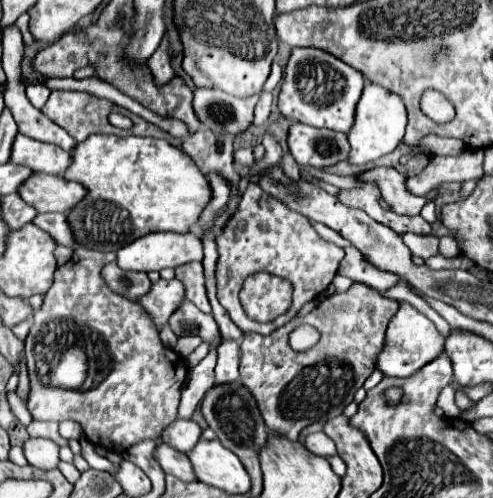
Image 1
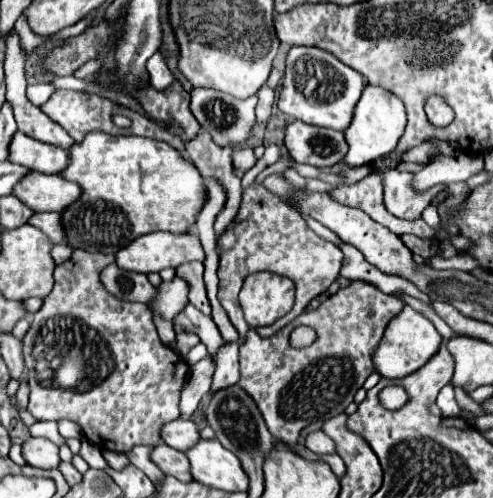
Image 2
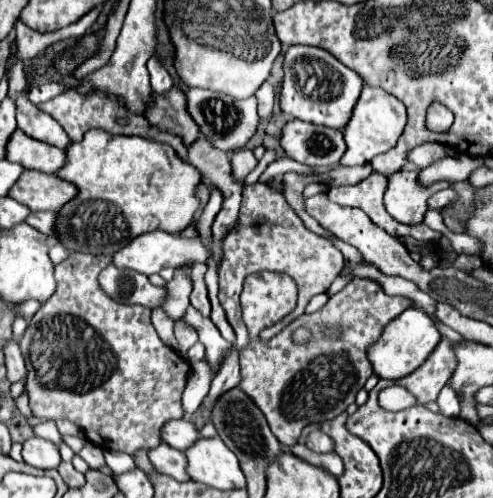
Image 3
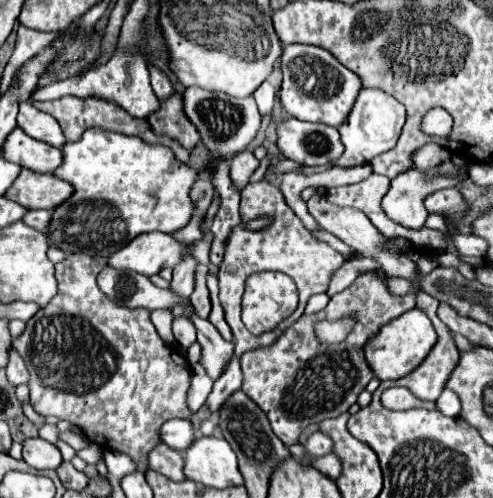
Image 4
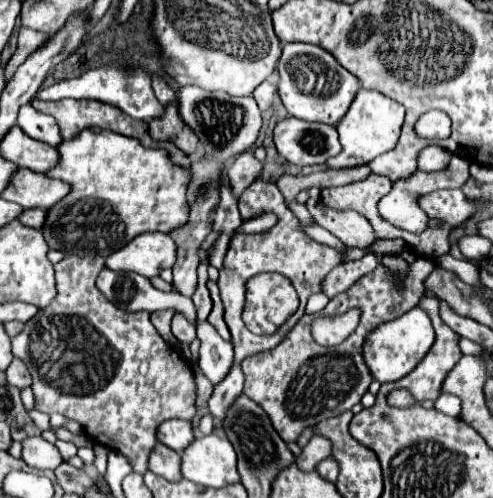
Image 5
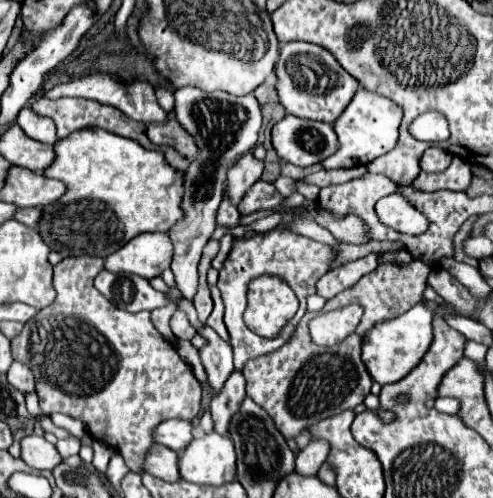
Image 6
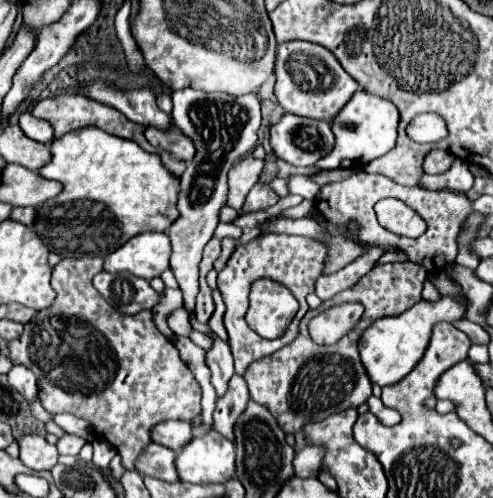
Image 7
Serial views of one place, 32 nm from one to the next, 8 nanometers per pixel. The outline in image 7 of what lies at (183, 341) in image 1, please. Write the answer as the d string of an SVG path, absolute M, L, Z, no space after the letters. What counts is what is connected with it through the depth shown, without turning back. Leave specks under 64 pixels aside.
M178 308L174 310L170 316L168 316L168 326L174 334L182 334L182 336L188 336L190 332L190 320L188 320L188 312L184 308Z

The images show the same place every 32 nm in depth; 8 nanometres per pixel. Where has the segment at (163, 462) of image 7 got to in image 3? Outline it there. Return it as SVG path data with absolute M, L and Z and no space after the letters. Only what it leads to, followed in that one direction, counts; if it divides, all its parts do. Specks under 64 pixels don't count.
M160 442L160 446L156 446L148 452L148 458L152 460L152 466L154 466L156 472L172 476L178 482L190 480L188 474L186 474L186 456L184 456L184 452L174 450L168 444Z

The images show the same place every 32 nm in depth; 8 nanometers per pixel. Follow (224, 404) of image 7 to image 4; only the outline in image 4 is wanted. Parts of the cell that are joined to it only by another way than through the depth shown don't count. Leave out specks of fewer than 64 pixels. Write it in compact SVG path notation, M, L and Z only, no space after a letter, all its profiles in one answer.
M236 356L230 360L226 372L214 382L214 388L208 396L208 408L212 414L218 414L218 408L224 408L224 404L228 402L228 398L232 396L232 392L238 392L242 388L242 370L240 370L240 362L236 360Z

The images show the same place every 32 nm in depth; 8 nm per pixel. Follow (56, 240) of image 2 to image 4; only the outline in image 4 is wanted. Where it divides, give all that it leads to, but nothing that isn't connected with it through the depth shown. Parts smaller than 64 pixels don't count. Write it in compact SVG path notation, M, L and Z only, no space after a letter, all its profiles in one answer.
M28 210L26 216L22 218L24 224L34 226L34 228L40 230L40 232L46 232L48 220L50 220L50 212L48 212L48 210Z

